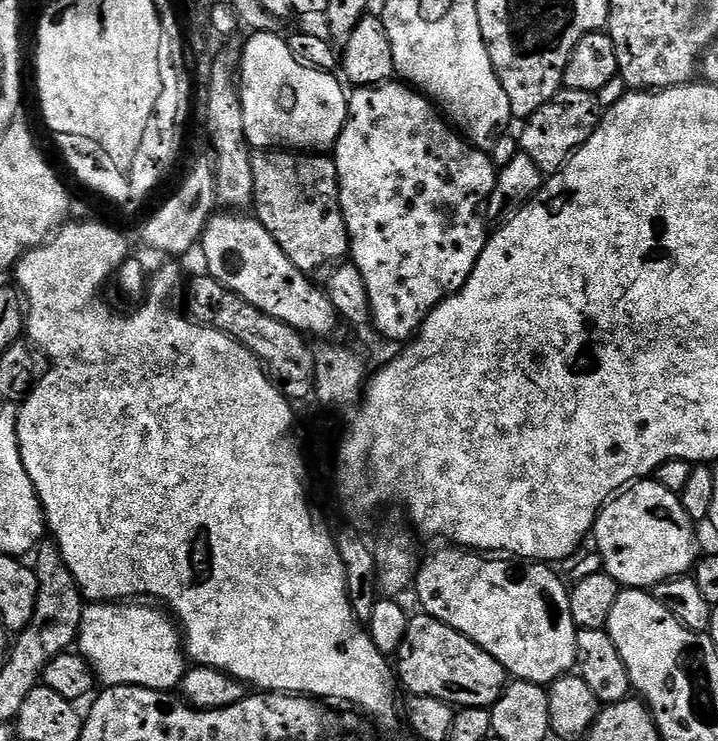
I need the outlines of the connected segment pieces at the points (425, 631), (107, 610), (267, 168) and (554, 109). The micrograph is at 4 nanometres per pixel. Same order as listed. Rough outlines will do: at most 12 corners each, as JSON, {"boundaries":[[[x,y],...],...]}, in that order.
{"boundaries":[[[427,614],[398,653],[412,696],[461,708],[498,702],[508,671]],[[89,603],[78,652],[101,685],[172,692],[182,632],[147,603]],[[252,152],[255,219],[306,274],[349,255],[335,159]],[[561,87],[523,121],[519,151],[559,172],[601,119],[597,93]]]}

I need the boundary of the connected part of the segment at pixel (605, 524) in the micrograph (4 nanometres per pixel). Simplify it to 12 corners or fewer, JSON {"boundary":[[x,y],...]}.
{"boundary":[[645,478],[596,517],[603,571],[652,589],[693,571],[697,525]]}

